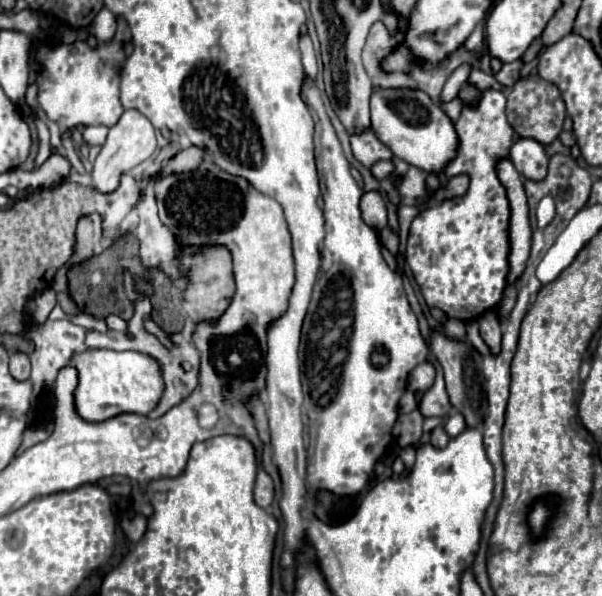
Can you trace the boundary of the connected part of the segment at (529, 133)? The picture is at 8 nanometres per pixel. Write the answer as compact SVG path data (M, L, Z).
M530 75L530 77L516 81L512 91L508 93L506 115L508 115L508 123L520 137L534 139L542 145L550 145L552 141L558 139L558 135L562 131L566 107L560 97L560 89L554 83L548 83L546 79L540 79L538 75Z

